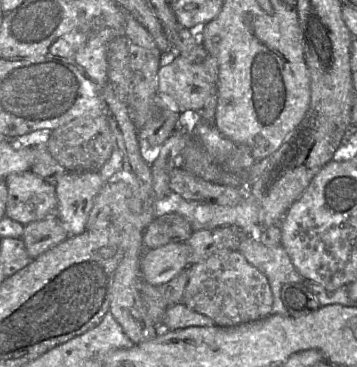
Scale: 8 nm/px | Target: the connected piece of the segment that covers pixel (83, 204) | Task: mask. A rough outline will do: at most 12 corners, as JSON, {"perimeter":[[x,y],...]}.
{"perimeter":[[66,171],[56,185],[57,215],[85,232],[104,182],[96,171]]}

